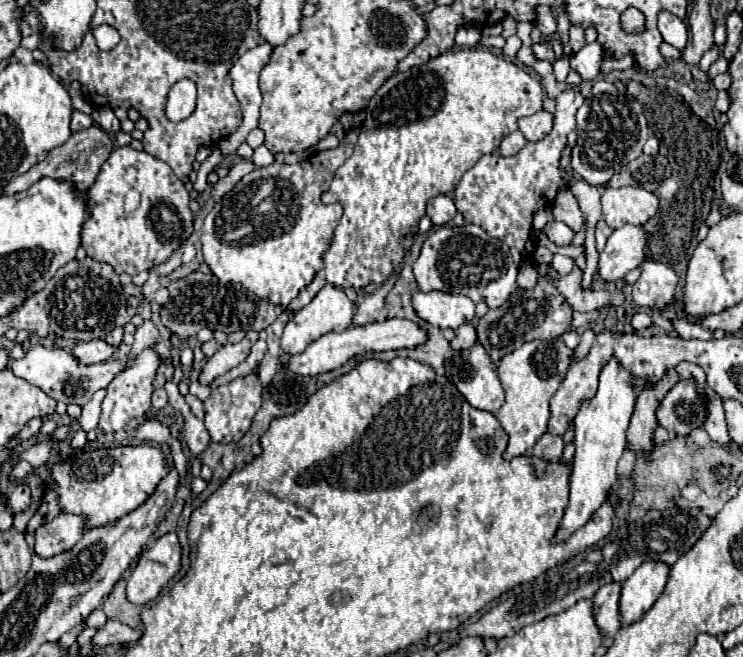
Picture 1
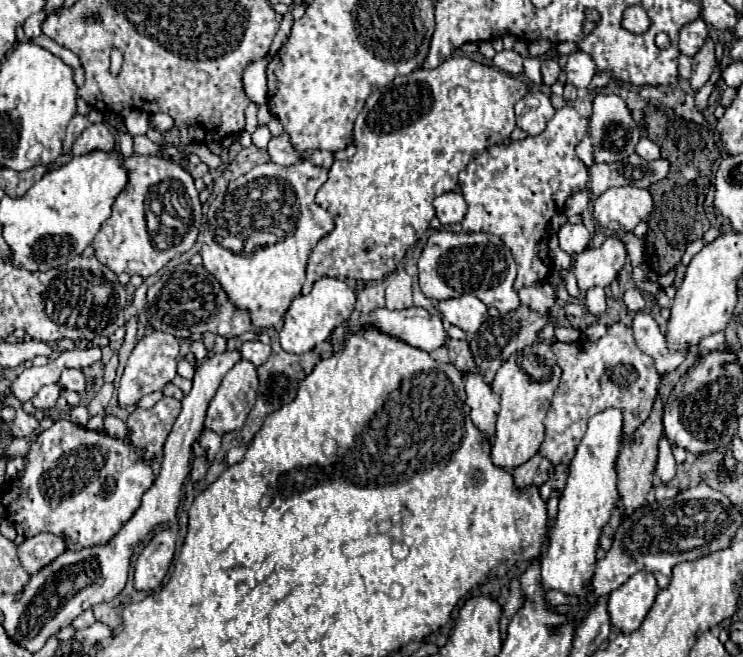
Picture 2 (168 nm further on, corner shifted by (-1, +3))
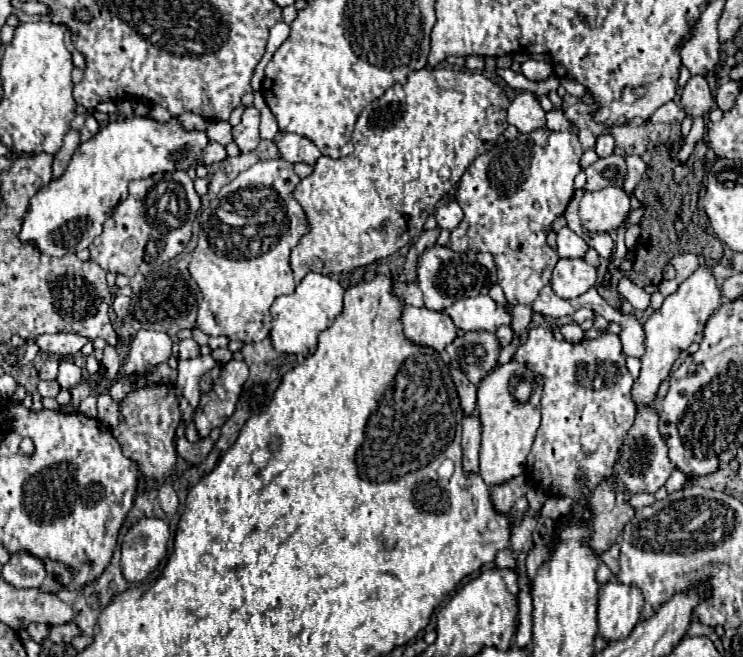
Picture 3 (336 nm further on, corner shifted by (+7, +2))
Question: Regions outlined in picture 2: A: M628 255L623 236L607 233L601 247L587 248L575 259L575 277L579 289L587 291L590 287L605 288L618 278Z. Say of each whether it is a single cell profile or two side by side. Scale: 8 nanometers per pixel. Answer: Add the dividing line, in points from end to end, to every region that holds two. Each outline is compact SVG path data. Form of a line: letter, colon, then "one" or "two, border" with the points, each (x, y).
A: one

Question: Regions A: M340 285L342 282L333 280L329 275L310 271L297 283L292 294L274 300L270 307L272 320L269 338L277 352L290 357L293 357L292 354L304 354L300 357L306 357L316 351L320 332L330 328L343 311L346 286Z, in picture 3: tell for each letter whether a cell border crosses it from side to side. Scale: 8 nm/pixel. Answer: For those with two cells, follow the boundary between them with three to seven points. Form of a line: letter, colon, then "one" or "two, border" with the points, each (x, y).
A: one

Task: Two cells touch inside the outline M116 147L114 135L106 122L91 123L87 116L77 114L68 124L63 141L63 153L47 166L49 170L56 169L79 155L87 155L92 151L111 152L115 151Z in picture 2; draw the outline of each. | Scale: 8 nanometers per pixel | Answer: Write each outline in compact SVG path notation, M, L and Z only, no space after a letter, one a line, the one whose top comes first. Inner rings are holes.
M74 115L68 124L66 130L65 139L63 141L63 152L69 153L71 150L71 145L75 140L82 134L84 129L88 128L91 125L91 121L88 120L88 117L84 115Z
M106 122L91 123L88 128L71 145L69 153L63 152L53 163L49 163L48 169L56 169L70 162L71 159L79 155L87 155L92 151L111 152L117 148L114 135L112 135Z

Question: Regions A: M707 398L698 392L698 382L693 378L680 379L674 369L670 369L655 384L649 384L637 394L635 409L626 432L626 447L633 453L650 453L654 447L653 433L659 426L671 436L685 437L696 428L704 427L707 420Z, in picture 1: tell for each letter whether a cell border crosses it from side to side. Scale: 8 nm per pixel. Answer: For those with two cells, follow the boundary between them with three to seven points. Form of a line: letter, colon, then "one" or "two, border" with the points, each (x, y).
A: two, border (680, 379), (662, 398), (655, 410), (658, 424)

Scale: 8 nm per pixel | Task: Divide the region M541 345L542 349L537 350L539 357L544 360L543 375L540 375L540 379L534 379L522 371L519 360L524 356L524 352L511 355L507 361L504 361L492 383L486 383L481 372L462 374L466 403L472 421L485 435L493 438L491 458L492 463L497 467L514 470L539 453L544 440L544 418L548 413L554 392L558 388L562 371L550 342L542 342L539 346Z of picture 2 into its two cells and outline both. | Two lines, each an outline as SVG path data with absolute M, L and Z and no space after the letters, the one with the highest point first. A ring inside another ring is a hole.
M542 342L539 346L541 345L542 349L537 350L539 357L544 360L543 375L540 375L540 379L534 379L522 371L519 360L525 353L518 352L502 363L494 380L489 383L500 399L500 411L495 433L492 436L491 449L492 463L497 467L514 470L518 465L526 463L530 457L539 453L542 440L544 440L544 418L548 413L554 392L558 388L562 371L550 342Z
M481 372L464 373L462 377L472 421L485 435L492 437L500 411L500 399Z

